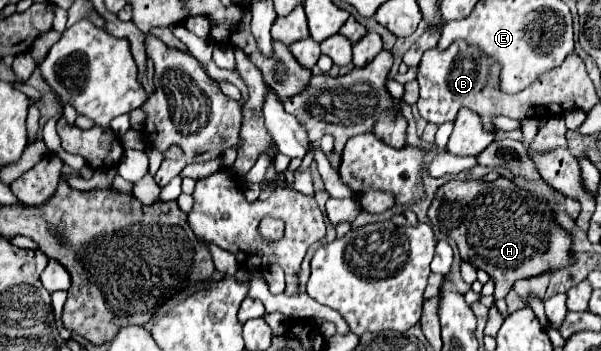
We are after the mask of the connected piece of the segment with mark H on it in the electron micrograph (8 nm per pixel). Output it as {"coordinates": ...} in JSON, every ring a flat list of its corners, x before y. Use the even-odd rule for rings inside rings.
{"coordinates":[[498,178,498,180,494,180,494,182,484,182,484,180,450,180,450,182,446,182,444,186,438,188,436,198,432,200,432,206,430,206,430,210,428,210,428,218,430,218,430,224,432,224,434,228,438,228,442,234,446,234,448,238,452,238,452,240,456,242,462,260,474,264,476,268,486,270,486,272,496,280,496,290,494,290,494,298,496,298,496,300,498,300,498,298,504,298,504,296,510,292,510,288,514,286,514,282,520,280,520,278,524,278,524,276,538,276,538,274,546,272,546,268,558,270,558,268,570,264,570,238,568,238,568,234,566,234,562,228,558,228,558,226,554,224,550,206,548,206,546,202,540,202,538,198,534,200,534,196,532,196,530,192,520,190,520,188,518,188,514,182,510,182,508,178]]}

